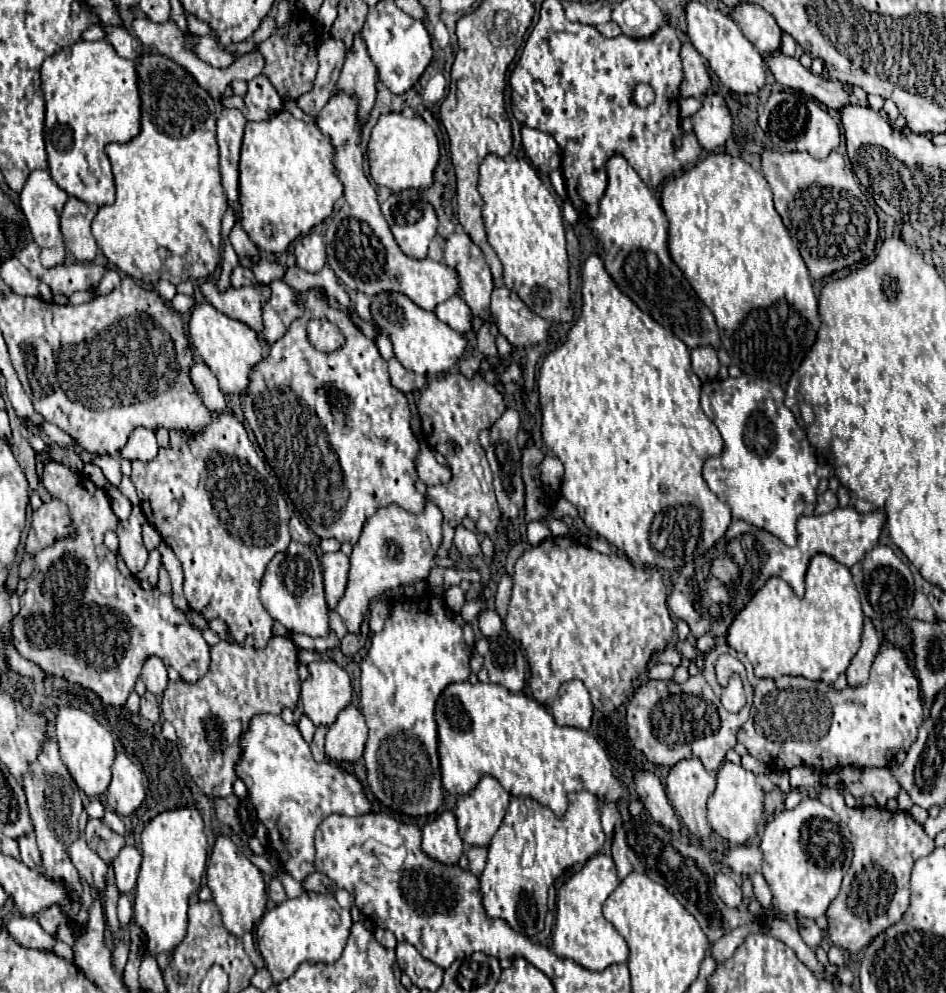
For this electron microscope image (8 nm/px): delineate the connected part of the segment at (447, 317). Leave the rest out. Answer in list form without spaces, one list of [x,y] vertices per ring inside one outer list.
[[[454,294],[446,302],[438,304],[434,312],[442,322],[446,322],[452,330],[460,334],[466,334],[472,330],[472,312],[460,294]]]

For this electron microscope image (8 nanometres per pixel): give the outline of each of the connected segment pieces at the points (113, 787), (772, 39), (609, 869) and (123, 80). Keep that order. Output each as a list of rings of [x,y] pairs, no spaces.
[[[118,754],[112,766],[112,782],[106,790],[106,804],[108,808],[116,808],[116,814],[130,816],[140,808],[144,802],[144,776],[142,766]]]
[[[742,2],[730,8],[732,18],[744,32],[744,36],[762,52],[770,54],[780,48],[780,28],[774,18],[754,2]]]
[[[606,854],[592,856],[580,872],[570,876],[560,886],[556,900],[556,926],[552,932],[556,956],[572,958],[576,964],[588,970],[604,970],[610,964],[628,960],[626,940],[602,914],[602,904],[616,886],[618,886],[618,878],[616,878],[614,860],[612,856]]]
[[[80,40],[62,52],[44,60],[40,70],[40,86],[46,100],[46,120],[44,120],[44,142],[48,154],[48,168],[54,182],[88,204],[104,206],[114,202],[114,178],[110,160],[104,154],[104,146],[110,142],[128,142],[140,130],[140,98],[136,88],[134,62],[116,54],[108,40],[86,42]]]

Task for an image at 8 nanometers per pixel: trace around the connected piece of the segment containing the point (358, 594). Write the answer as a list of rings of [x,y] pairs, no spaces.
[[[428,496],[424,512],[420,514],[410,514],[396,504],[388,504],[386,508],[380,508],[374,516],[370,516],[370,520],[366,520],[362,528],[360,540],[354,544],[350,556],[348,586],[342,600],[338,600],[336,608],[348,632],[356,634],[360,630],[360,624],[372,598],[384,594],[390,588],[426,580],[430,568],[434,566],[434,556],[440,542],[442,542],[442,512]]]

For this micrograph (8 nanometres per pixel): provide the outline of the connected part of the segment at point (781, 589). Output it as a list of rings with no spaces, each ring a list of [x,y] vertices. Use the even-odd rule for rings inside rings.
[[[816,554],[808,564],[804,598],[796,598],[782,578],[772,576],[748,600],[746,608],[738,612],[734,624],[730,624],[726,642],[750,658],[758,678],[792,674],[832,684],[846,672],[852,656],[860,648],[862,622],[864,614],[850,570],[828,554]]]

